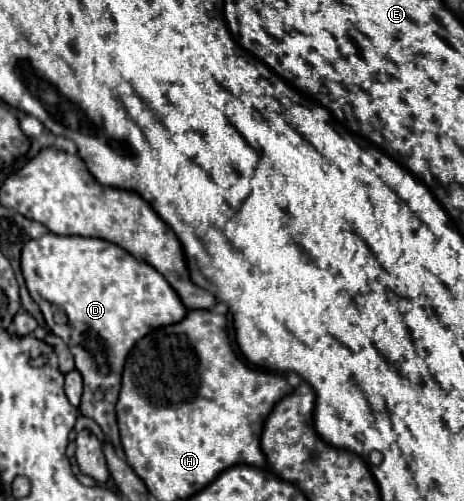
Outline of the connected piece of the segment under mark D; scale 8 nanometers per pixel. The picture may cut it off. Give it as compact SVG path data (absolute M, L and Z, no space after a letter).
M45 234L37 240L29 240L21 252L21 270L31 298L39 304L51 332L61 336L75 358L75 368L83 376L83 398L79 412L93 418L109 442L119 448L119 430L115 418L115 404L121 390L121 374L127 354L133 346L151 330L177 324L189 312L169 282L147 262L139 262L127 250L101 238L83 236L57 236Z

